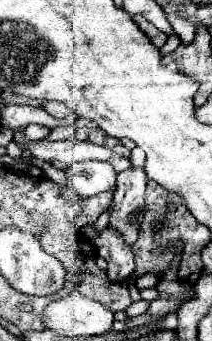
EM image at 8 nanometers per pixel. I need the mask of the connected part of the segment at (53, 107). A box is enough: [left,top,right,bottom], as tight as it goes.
[44,102,70,118]

